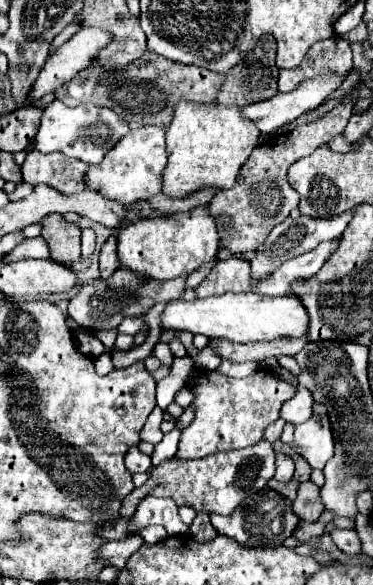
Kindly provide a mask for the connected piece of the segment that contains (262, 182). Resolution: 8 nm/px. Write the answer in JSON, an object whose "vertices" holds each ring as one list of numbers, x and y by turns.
{"vertices":[[343,101,323,117,305,123,289,133,283,133,275,139,269,139,267,143,253,149,253,153,239,171,235,187,229,191,215,193,209,205,209,213,215,219,221,247,229,249,231,253,257,249,265,241,269,231,277,223,281,223,281,219,289,217,291,209,297,207,299,203,299,193,287,181,289,165,293,165,301,157,307,157,317,147,329,143,329,139,333,139,335,135,343,133,349,117,353,115,353,107,355,107,353,101]]}

